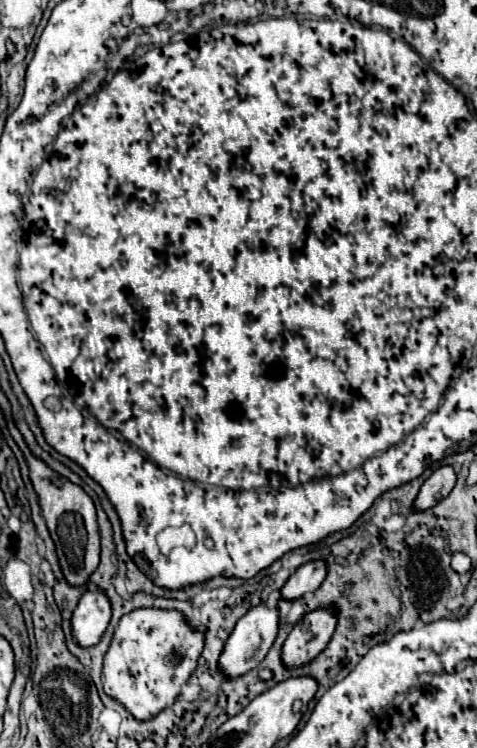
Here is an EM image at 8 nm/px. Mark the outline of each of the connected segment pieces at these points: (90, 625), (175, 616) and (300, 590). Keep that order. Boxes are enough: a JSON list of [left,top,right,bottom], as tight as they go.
[[73,590,111,646],[103,608,205,720],[281,560,327,598]]

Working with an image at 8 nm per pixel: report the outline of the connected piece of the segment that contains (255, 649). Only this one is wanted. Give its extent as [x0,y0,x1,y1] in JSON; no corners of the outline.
[219,604,279,678]

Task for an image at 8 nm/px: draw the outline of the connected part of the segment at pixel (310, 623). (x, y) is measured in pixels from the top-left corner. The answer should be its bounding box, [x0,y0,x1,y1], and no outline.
[283,606,337,666]

